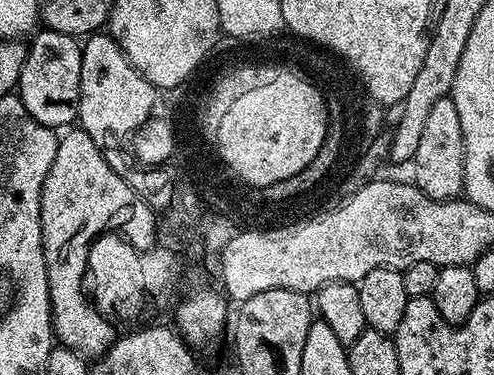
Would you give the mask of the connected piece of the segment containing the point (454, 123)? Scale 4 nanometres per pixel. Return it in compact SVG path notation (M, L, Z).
M453 97L436 100L428 118L424 120L424 133L420 135L420 144L416 147L413 185L432 202L448 202L457 199L463 193L464 184L464 136L460 128L460 116L456 112Z

